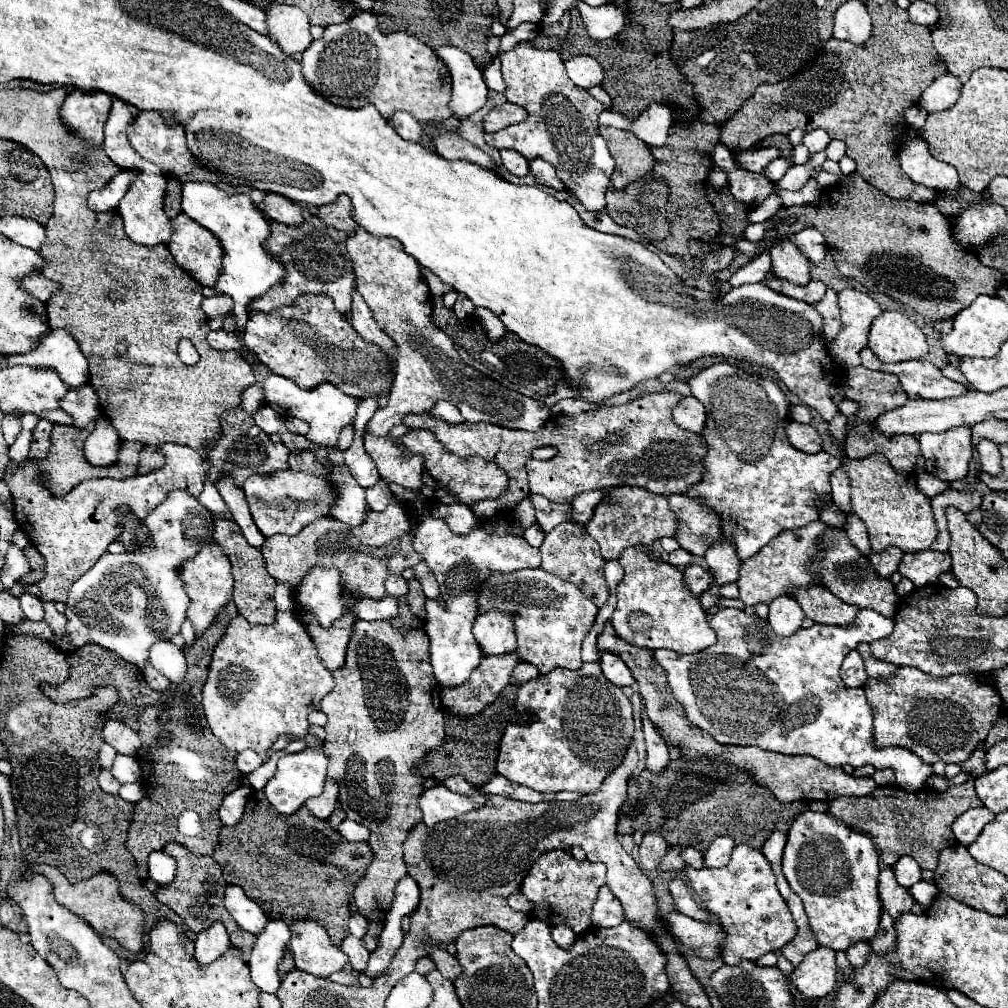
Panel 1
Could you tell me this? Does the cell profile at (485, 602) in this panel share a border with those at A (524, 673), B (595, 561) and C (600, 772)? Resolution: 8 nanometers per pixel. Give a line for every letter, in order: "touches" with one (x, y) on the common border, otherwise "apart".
A: touches (532, 664)
B: touches (570, 583)
C: touches (563, 668)

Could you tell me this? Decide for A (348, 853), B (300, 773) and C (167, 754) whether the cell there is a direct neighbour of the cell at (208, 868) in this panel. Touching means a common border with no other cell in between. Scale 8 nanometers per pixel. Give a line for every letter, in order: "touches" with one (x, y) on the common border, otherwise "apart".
A: touches (220, 868)
B: apart
C: touches (186, 847)

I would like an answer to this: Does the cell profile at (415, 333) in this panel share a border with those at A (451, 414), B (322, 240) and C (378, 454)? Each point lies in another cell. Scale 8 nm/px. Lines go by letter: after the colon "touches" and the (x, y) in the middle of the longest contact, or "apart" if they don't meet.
A: touches (451, 402)
B: touches (352, 263)
C: touches (376, 436)

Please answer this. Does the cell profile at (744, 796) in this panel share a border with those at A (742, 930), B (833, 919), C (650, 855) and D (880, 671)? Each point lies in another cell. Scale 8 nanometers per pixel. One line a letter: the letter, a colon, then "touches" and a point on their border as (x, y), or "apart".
A: touches (748, 845)
B: touches (796, 817)
C: touches (660, 835)
D: apart

